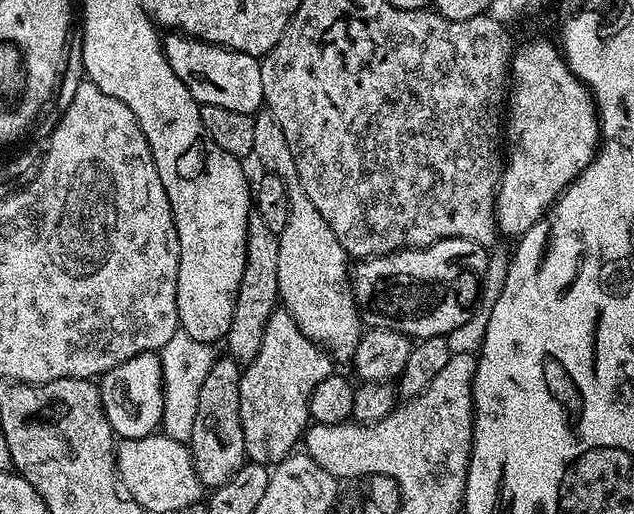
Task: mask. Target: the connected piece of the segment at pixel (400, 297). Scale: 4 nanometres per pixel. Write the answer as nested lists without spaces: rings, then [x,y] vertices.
[[[451,238],[440,240],[426,248],[404,248],[401,252],[388,252],[386,256],[358,259],[351,268],[357,310],[370,328],[390,328],[418,341],[432,336],[448,337],[449,332],[463,327],[469,320],[469,307],[477,300],[481,275],[489,268],[489,256],[485,252],[488,251],[484,244],[476,244],[474,240]]]

